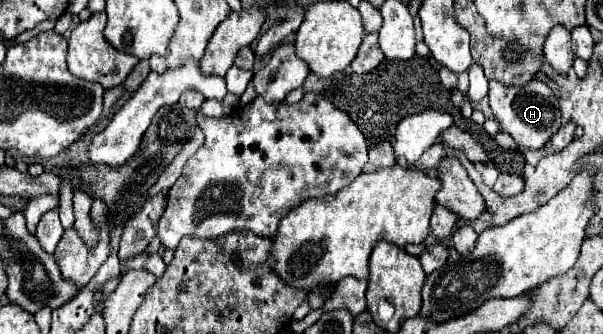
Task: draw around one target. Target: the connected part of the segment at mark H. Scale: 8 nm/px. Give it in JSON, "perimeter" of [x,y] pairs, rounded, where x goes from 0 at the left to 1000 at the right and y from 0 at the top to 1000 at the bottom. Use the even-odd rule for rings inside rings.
{"perimeter":[[[823,240],[813,246],[813,323],[819,335],[819,353],[829,365],[829,389],[846,401],[862,449],[876,443],[899,443],[919,395],[925,395],[929,371],[929,329],[925,299],[919,293],[915,269],[902,246],[879,246],[872,257],[846,257],[826,251]]]}

